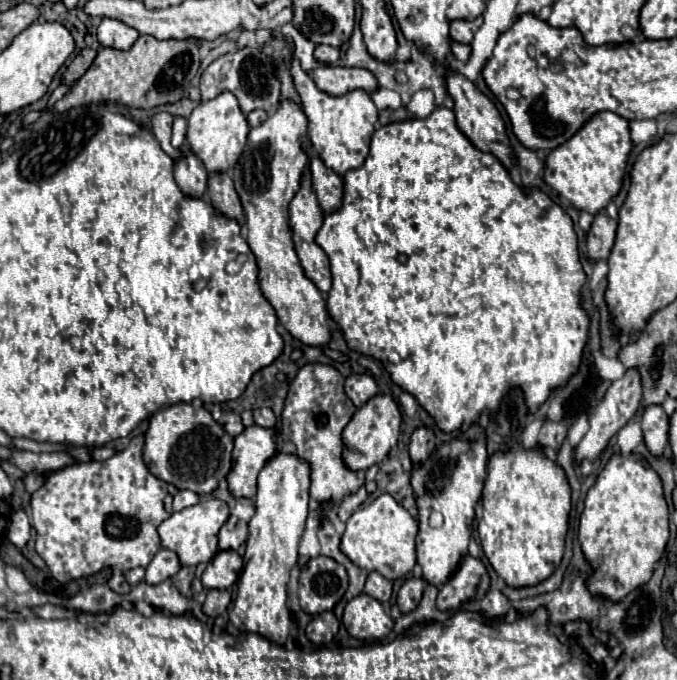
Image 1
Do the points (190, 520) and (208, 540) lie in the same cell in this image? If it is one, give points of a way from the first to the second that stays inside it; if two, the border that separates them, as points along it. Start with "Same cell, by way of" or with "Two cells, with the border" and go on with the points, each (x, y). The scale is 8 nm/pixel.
Same cell, by way of (203, 529)

